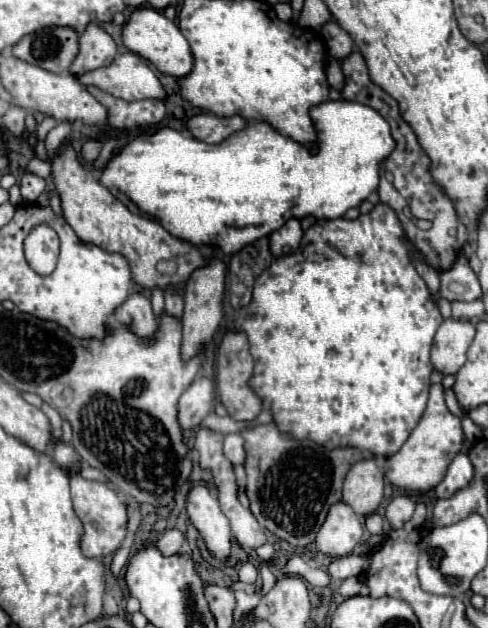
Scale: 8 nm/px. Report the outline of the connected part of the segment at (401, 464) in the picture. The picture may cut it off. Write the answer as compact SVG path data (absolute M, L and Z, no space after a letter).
M433 384L431 392L429 392L427 408L425 408L419 424L415 426L415 430L411 432L407 442L401 446L401 450L385 460L385 476L397 488L425 494L443 480L443 474L445 474L447 466L451 464L451 458L455 458L455 454L461 452L463 440L465 440L465 434L461 428L461 420L457 416L453 416L445 406L443 386Z

